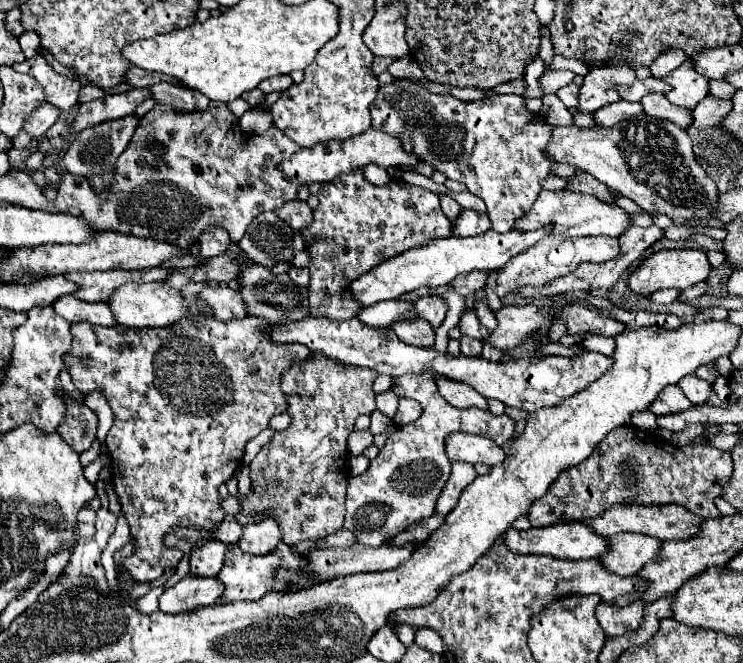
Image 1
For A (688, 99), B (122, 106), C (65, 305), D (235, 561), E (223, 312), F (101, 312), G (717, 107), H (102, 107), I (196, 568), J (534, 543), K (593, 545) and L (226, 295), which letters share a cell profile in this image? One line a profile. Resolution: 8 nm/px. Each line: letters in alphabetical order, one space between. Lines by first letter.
A
B H
C F
D
E L
G
I
J K

